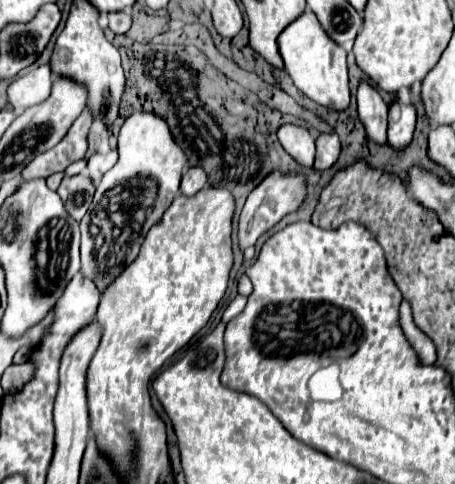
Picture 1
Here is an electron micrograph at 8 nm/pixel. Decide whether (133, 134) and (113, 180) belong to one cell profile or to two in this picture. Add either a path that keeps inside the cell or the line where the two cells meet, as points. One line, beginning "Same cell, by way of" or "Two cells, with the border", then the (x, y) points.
Same cell, by way of (116, 173)

